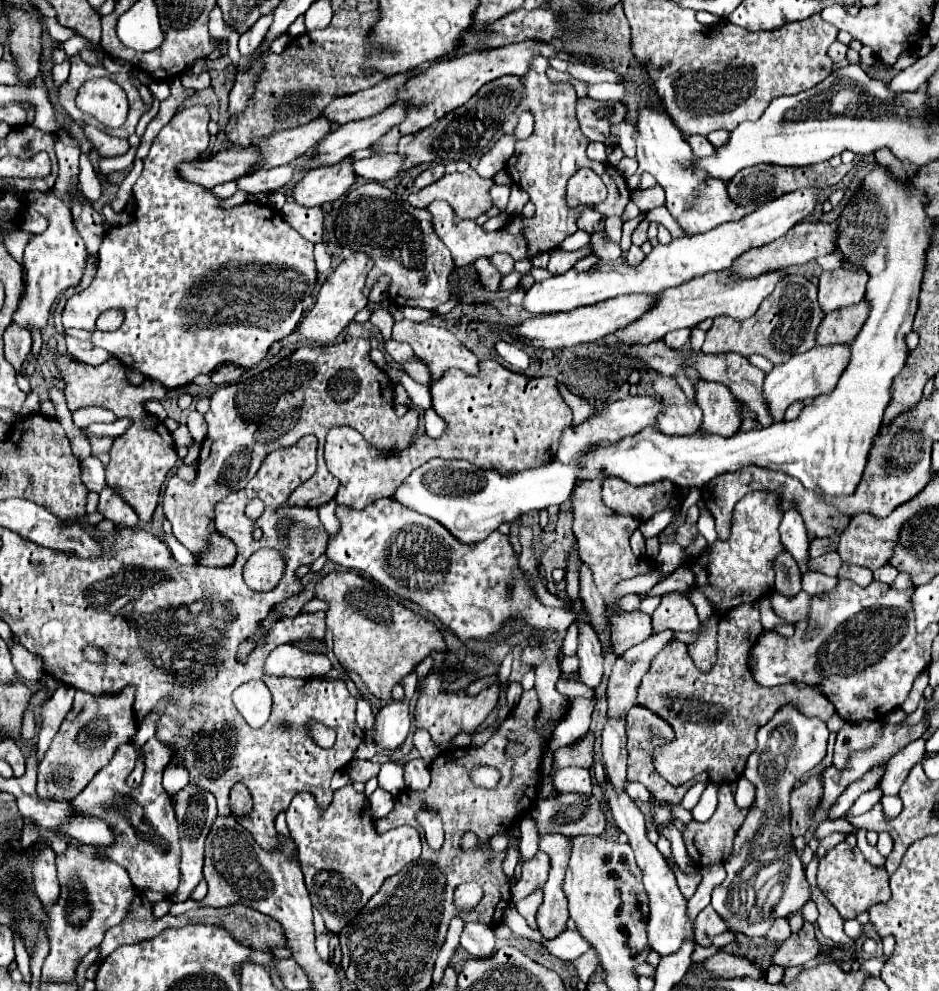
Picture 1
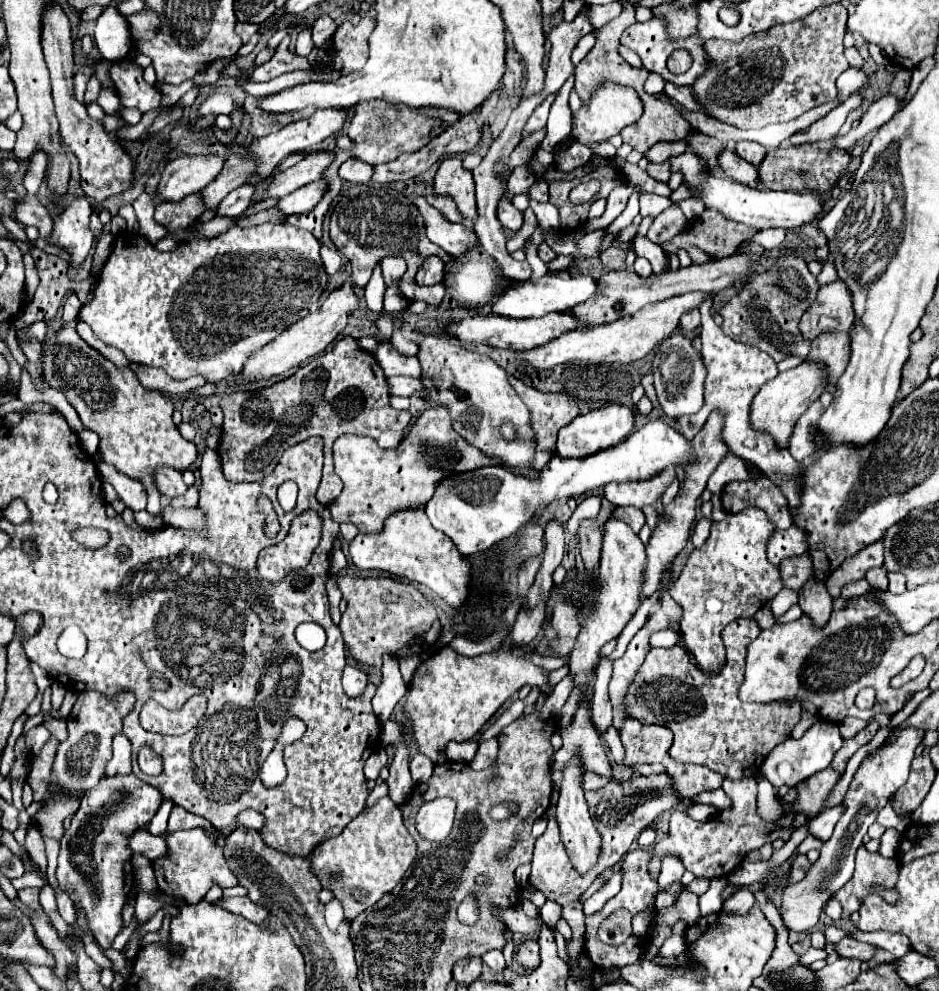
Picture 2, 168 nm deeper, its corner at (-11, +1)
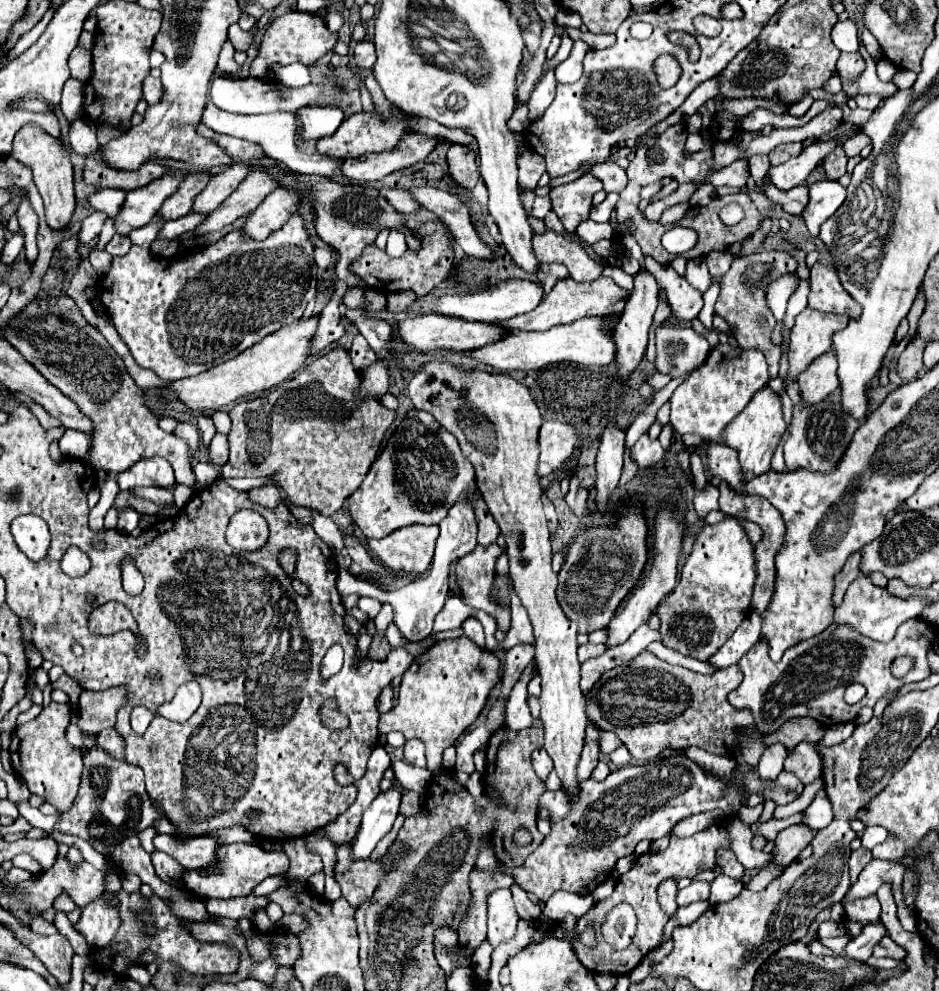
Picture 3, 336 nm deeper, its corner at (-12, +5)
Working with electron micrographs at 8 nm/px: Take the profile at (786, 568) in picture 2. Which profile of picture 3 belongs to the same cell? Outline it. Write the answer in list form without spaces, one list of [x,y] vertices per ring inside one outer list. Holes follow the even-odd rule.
[[[720,483],[720,511],[726,513],[726,515],[732,515],[732,517],[754,521],[764,531],[762,539],[758,543],[754,543],[758,575],[756,575],[756,589],[752,593],[752,611],[760,613],[768,607],[770,597],[774,593],[774,557],[776,557],[776,551],[778,551],[780,543],[784,541],[784,531],[786,531],[784,521],[782,521],[780,513],[772,507],[772,503],[768,503],[768,499],[758,497],[758,495],[738,495],[728,487],[728,483]]]

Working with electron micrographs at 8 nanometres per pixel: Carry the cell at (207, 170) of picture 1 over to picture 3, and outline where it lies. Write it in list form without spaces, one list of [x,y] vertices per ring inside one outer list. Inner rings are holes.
[[[176,171],[176,173],[170,173],[162,179],[152,181],[146,187],[128,191],[128,197],[126,197],[124,205],[120,207],[118,215],[112,217],[116,233],[118,235],[130,235],[130,231],[148,225],[150,219],[154,217],[154,213],[164,203],[164,199],[178,189],[178,185],[184,177],[186,177],[184,173]]]

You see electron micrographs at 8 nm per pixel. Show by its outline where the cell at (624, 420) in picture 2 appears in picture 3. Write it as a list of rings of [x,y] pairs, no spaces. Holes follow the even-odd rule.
[[[546,421],[540,427],[538,445],[538,475],[550,475],[558,471],[574,453],[574,447],[580,445],[580,433],[576,427],[560,421]]]

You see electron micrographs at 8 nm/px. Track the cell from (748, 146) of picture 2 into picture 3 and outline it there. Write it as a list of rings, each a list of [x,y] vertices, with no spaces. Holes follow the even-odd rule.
[[[754,155],[754,157],[752,157],[748,163],[750,163],[750,173],[752,173],[756,188],[759,192],[762,192],[763,178],[766,174],[766,169],[770,167],[768,157],[766,157],[766,155]]]

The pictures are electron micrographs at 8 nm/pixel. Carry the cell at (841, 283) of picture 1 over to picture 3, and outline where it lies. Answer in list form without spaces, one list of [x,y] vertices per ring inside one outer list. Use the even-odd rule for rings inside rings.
[[[804,309],[792,327],[790,337],[790,371],[788,377],[782,381],[784,387],[788,383],[794,383],[798,375],[812,363],[812,359],[824,355],[832,347],[832,333],[844,329],[848,325],[848,319],[844,315],[828,315],[822,311]]]

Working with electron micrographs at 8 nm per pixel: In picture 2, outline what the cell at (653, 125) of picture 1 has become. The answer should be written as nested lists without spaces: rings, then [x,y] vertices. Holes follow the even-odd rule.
[[[685,151],[677,157],[669,157],[671,173],[681,173],[683,175],[683,185],[689,187],[693,199],[701,201],[705,209],[715,209],[723,217],[745,223],[755,229],[765,229],[765,227],[789,227],[795,229],[803,223],[809,223],[821,213],[823,201],[817,193],[789,193],[789,191],[769,191],[769,189],[753,189],[743,183],[737,183],[729,177],[719,177],[713,175],[713,171],[707,167],[707,163],[691,151]]]

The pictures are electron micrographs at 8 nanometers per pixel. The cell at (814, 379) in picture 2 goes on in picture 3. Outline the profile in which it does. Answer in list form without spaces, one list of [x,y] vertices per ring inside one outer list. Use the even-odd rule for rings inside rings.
[[[762,387],[760,391],[756,391],[756,395],[748,403],[748,407],[744,407],[744,411],[732,423],[728,423],[728,429],[724,429],[724,445],[738,451],[738,461],[742,467],[744,481],[748,481],[760,473],[766,473],[770,469],[772,453],[778,447],[778,443],[786,431],[780,399],[782,397],[776,391],[772,391],[770,387]]]

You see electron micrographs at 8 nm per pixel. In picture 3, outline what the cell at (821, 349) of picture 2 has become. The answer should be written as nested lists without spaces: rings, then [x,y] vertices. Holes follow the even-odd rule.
[[[828,351],[824,355],[820,355],[818,359],[814,359],[808,365],[808,369],[804,371],[804,375],[798,377],[800,397],[808,405],[824,401],[838,385],[840,385],[840,381],[836,379],[836,355],[834,355],[834,351]]]

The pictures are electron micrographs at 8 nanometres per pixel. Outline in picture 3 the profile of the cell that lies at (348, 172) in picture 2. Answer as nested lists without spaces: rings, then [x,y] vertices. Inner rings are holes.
[[[208,101],[208,105],[204,107],[204,115],[202,115],[202,123],[216,131],[216,133],[224,133],[224,135],[232,135],[238,139],[246,139],[250,143],[256,143],[262,147],[264,155],[288,165],[288,169],[298,171],[298,173],[316,173],[316,175],[332,175],[332,173],[340,173],[340,165],[342,159],[334,159],[328,155],[306,155],[302,151],[296,149],[296,141],[294,141],[295,131],[298,129],[298,121],[292,113],[268,113],[268,115],[238,115],[238,113],[228,113],[220,107],[216,107],[212,101]]]

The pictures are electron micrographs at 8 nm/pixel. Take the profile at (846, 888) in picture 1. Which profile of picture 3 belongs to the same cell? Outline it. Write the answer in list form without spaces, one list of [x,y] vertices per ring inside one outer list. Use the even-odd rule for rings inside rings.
[[[860,847],[860,849],[852,851],[850,861],[848,861],[848,867],[850,867],[850,883],[856,883],[860,871],[868,865],[870,859],[872,859],[872,853],[870,853],[868,849],[862,849],[862,847]]]

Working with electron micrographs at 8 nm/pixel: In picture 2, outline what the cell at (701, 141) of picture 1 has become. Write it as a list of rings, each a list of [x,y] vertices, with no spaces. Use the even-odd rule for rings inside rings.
[[[723,149],[723,151],[719,151],[719,155],[717,155],[717,161],[719,161],[719,167],[723,169],[723,173],[727,175],[727,177],[731,177],[731,179],[735,179],[735,181],[739,181],[739,183],[745,183],[745,185],[749,185],[749,187],[757,187],[757,169],[751,165],[751,163],[747,163],[747,161],[743,161],[737,153],[733,153],[731,149]]]

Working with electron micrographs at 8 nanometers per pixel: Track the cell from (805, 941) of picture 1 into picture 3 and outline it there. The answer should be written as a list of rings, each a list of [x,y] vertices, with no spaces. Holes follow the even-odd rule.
[[[890,937],[882,939],[876,947],[874,947],[874,957],[892,957],[892,959],[904,959],[906,957],[906,951],[896,945]]]

